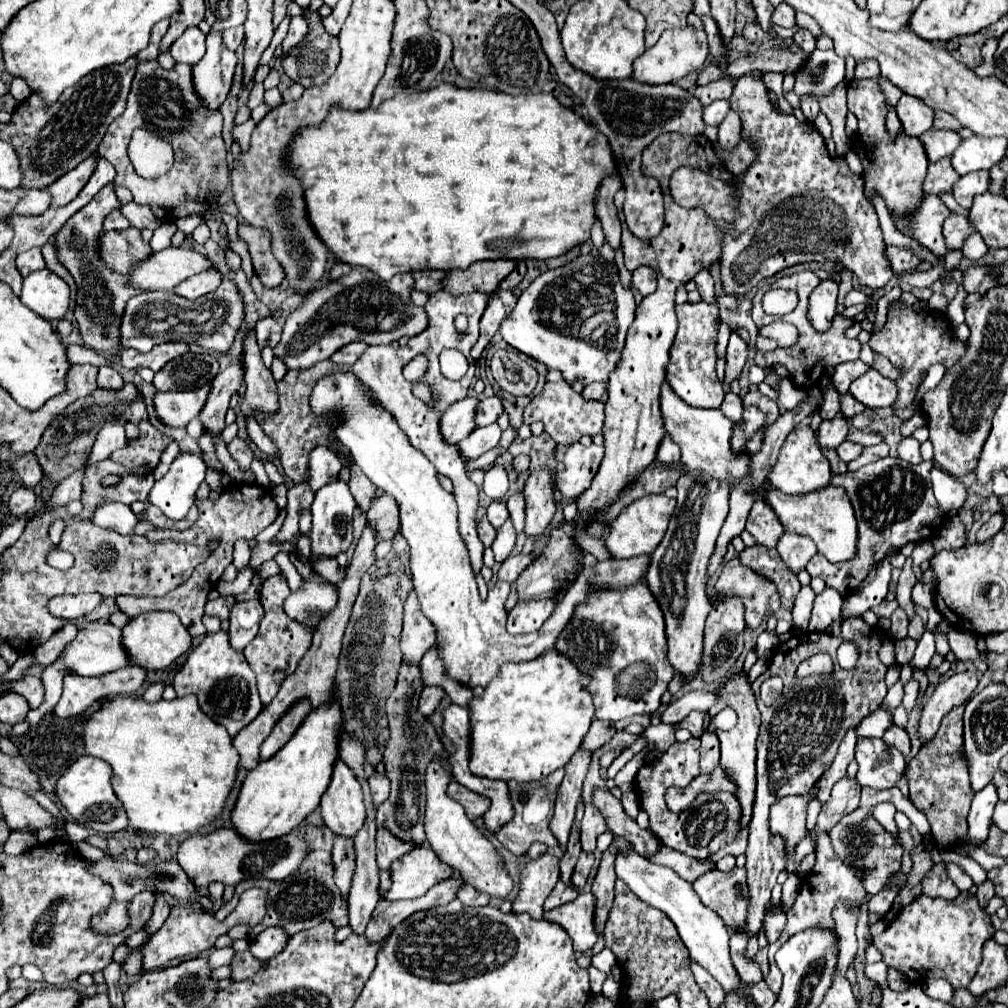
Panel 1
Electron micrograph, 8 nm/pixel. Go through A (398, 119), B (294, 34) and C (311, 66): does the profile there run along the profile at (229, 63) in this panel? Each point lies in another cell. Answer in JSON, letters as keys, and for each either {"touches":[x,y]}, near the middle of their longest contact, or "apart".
{"A":"apart","B":"apart","C":"apart"}

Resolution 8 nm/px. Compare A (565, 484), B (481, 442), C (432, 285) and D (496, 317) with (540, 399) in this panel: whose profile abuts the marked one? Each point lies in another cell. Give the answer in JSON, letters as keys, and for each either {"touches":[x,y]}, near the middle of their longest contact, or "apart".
{"A":{"touches":[568,443]},"B":"apart","C":"apart","D":"apart"}

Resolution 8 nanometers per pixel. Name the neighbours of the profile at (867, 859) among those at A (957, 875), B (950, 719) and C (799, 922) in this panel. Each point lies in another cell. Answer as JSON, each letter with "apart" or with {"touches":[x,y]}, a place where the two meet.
{"A":"apart","B":{"touches":[921,810]},"C":{"touches":[845,864]}}

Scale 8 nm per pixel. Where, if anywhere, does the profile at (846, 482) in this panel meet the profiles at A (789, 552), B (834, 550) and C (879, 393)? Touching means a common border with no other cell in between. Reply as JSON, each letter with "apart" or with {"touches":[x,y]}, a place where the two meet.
{"A":{"touches":[809,560]},"B":{"touches":[856,524]},"C":"apart"}

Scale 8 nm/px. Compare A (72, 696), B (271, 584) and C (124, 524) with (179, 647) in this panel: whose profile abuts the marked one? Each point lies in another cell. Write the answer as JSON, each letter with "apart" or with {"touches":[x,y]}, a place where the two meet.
{"A":{"touches":[141,666]},"B":"apart","C":"apart"}

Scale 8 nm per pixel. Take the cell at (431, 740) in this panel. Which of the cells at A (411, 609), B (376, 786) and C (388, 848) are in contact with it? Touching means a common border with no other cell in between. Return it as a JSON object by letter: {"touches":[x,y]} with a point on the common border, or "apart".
{"A":{"touches":[410,663]},"B":{"touches":[389,790]},"C":{"touches":[396,836]}}

